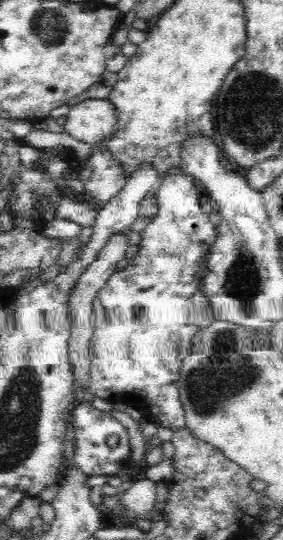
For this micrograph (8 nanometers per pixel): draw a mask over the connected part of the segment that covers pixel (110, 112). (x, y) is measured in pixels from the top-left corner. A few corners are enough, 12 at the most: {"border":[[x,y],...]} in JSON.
{"border":[[108,99],[74,104],[66,132],[91,146],[106,139],[116,112]]}

